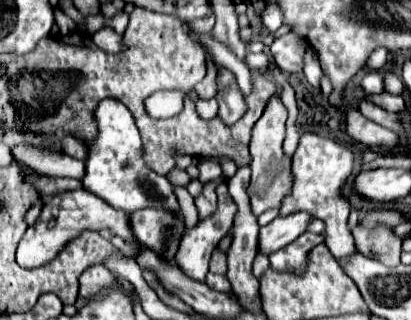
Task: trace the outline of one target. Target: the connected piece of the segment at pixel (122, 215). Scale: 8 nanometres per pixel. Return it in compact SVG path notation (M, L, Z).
M78 189L78 191L64 191L60 195L54 195L52 199L48 199L42 207L42 213L38 215L36 223L30 225L18 245L16 251L16 261L22 267L40 267L48 261L52 261L56 257L56 251L60 251L60 247L64 247L64 243L68 243L68 239L72 239L72 235L78 235L80 231L100 231L100 229L108 229L114 235L126 239L128 243L134 243L136 249L132 253L132 257L136 259L138 251L140 251L140 243L136 241L132 227L130 227L130 213L114 209L112 205L104 203L104 199L100 199L98 195L86 191L86 189Z

